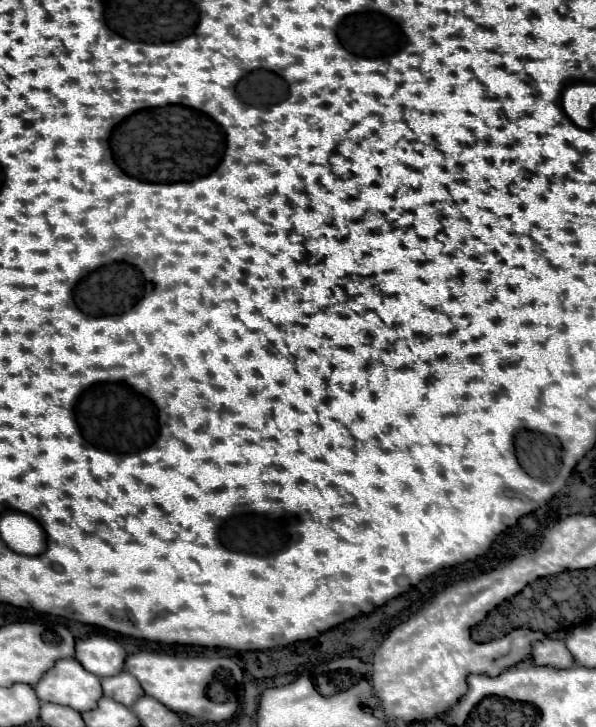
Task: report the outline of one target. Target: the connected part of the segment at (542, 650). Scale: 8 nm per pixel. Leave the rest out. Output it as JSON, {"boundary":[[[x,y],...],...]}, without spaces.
{"boundary":[[[543,639],[543,641],[535,641],[533,663],[535,665],[549,665],[549,667],[573,667],[575,659],[563,641]]]}

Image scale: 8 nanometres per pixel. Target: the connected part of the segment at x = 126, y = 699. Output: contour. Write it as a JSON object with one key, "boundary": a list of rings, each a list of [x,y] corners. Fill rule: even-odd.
{"boundary":[[[127,671],[113,675],[113,677],[103,677],[101,685],[103,685],[103,693],[107,697],[111,697],[111,699],[127,705],[127,707],[131,707],[143,695],[139,681]]]}

